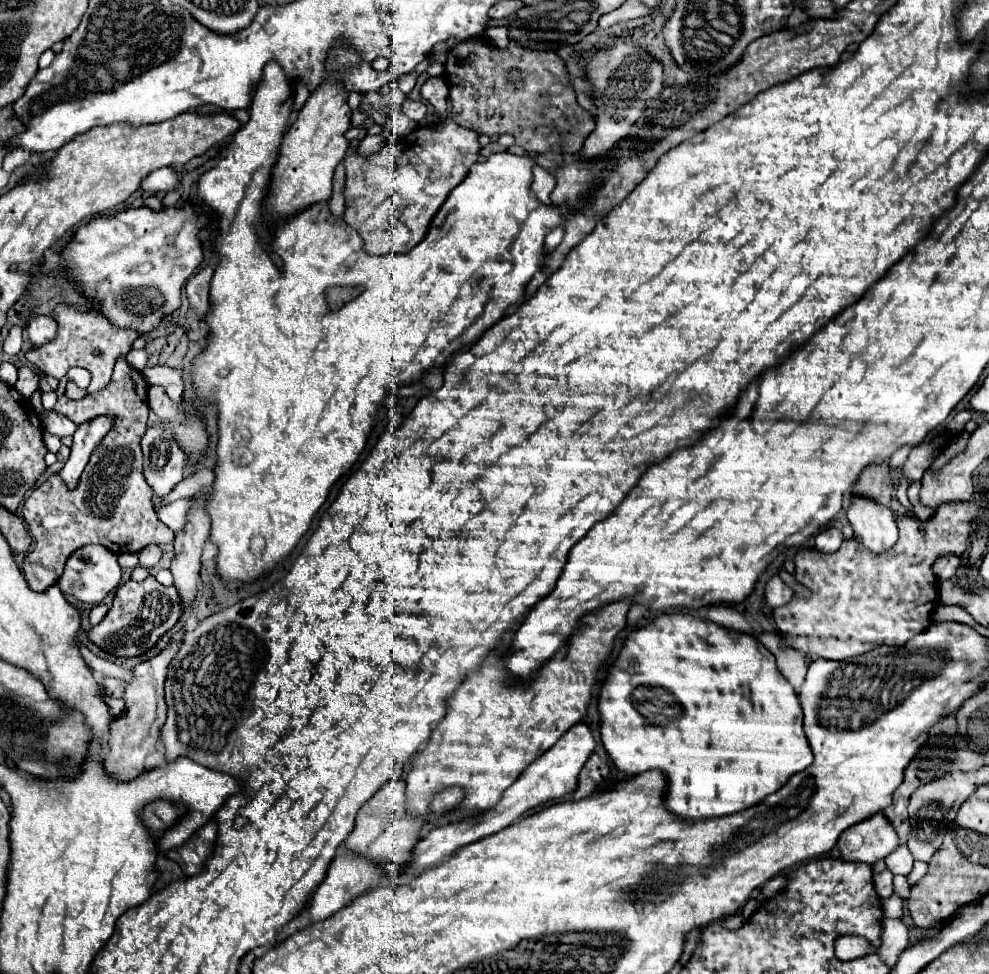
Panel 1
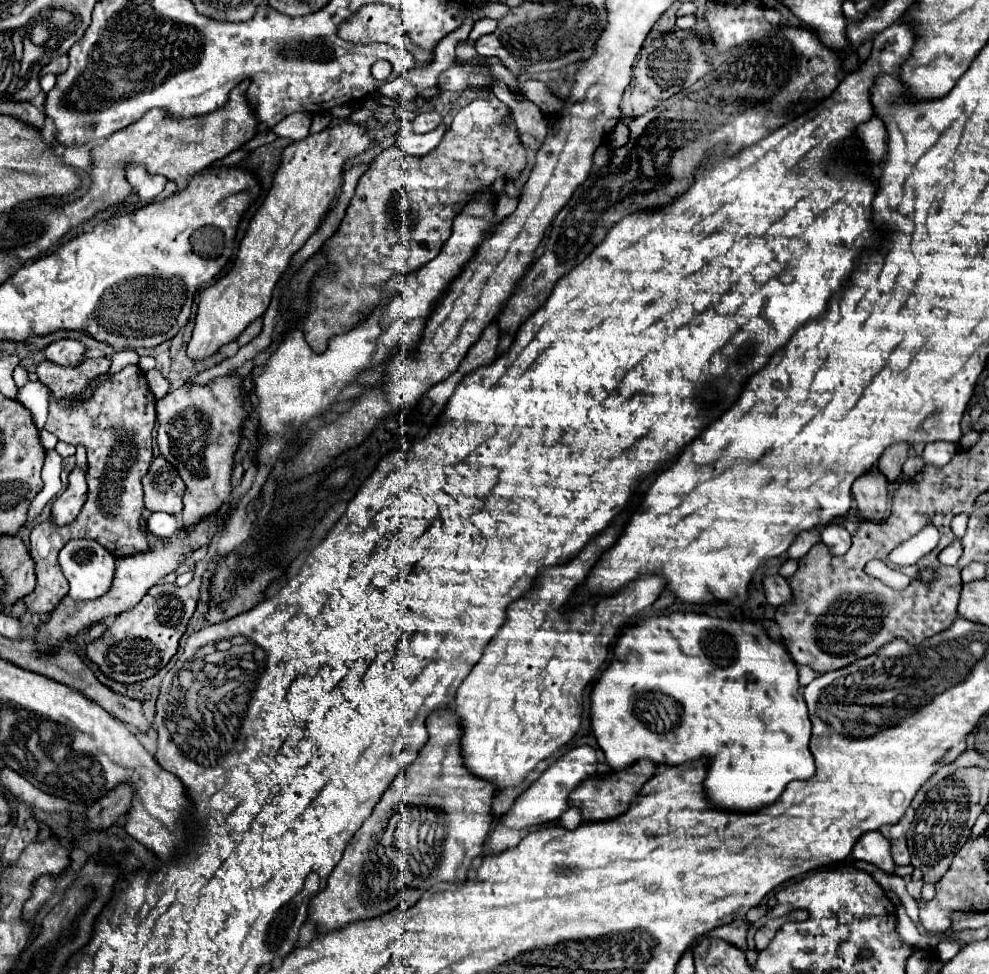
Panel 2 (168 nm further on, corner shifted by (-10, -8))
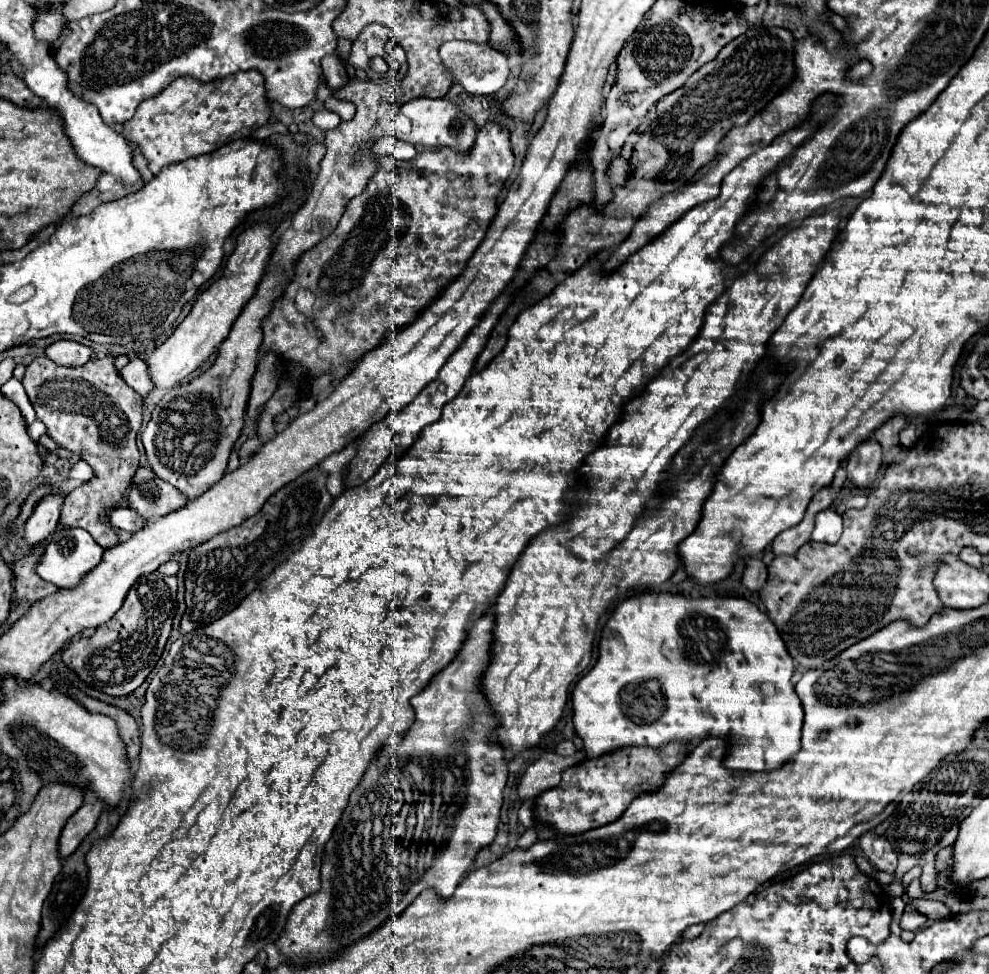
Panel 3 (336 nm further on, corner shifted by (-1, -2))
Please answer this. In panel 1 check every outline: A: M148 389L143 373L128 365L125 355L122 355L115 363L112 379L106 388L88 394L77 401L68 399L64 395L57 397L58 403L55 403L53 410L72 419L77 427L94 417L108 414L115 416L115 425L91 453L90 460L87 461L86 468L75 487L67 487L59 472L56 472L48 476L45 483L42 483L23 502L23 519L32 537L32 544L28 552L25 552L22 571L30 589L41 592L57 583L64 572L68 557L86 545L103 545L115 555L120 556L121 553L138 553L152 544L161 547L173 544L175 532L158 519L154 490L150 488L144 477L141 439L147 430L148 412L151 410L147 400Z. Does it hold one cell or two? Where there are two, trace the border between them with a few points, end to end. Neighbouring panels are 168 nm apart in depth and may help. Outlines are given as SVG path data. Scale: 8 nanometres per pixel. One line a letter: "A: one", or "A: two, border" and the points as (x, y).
A: one

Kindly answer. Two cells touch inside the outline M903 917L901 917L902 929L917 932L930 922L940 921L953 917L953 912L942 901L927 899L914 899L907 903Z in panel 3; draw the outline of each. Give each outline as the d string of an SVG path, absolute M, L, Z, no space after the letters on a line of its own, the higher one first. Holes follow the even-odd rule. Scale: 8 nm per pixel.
M914 899L914 908L918 913L927 916L930 922L940 921L953 917L953 912L942 901L931 901L927 899Z
M913 901L907 903L904 911L900 920L902 929L917 932L917 930L922 930L924 926L929 925L930 921L927 916L916 911Z

